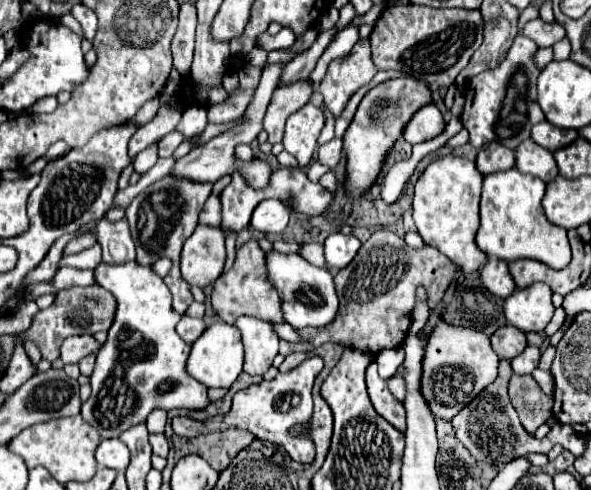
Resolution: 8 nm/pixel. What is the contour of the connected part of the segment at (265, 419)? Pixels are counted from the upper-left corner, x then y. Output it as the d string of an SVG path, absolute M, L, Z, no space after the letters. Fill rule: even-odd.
M312 355L308 359L304 359L298 367L290 369L290 373L278 373L272 381L262 381L258 385L252 385L248 389L242 389L234 395L232 401L232 409L224 415L224 417L212 417L206 421L196 421L190 417L174 417L172 419L172 429L176 435L180 437L198 437L204 433L212 433L212 431L224 431L230 427L240 427L240 429L248 429L256 435L256 439L260 441L270 441L276 443L280 447L286 449L286 453L298 461L298 463L312 463L316 457L316 447L312 441L306 439L296 439L288 433L288 429L296 423L308 423L312 417L312 385L314 379L318 377L318 373L322 371L324 361L318 355Z

